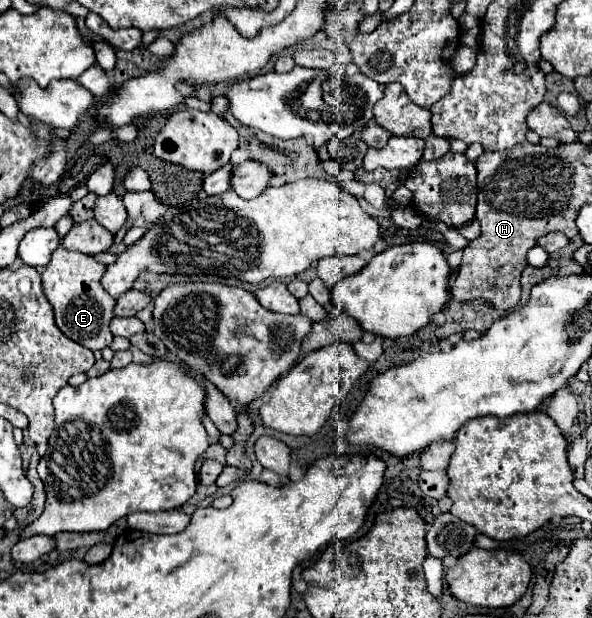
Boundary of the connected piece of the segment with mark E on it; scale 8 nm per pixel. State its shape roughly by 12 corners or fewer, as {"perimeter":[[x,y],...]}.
{"perimeter":[[59,247],[43,269],[55,323],[75,343],[109,347],[115,299],[105,265]]}

